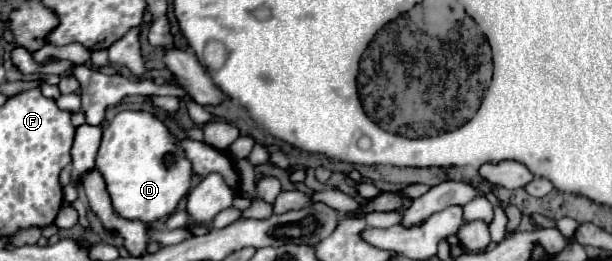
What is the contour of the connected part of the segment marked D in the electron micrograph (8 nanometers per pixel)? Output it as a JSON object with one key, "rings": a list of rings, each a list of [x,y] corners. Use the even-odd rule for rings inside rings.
{"rings":[[[129,110],[119,112],[119,114],[113,118],[113,122],[107,124],[107,126],[103,128],[103,140],[101,140],[101,146],[99,146],[99,152],[97,152],[97,162],[95,162],[95,166],[97,166],[97,170],[99,170],[99,172],[103,174],[103,178],[105,178],[105,184],[107,184],[107,192],[109,192],[109,196],[111,196],[113,210],[115,210],[121,218],[127,218],[127,220],[141,220],[143,224],[153,224],[153,222],[157,222],[157,220],[161,220],[161,218],[167,218],[171,212],[175,212],[179,200],[189,192],[191,174],[193,174],[193,172],[191,172],[191,162],[185,158],[185,152],[173,142],[169,130],[167,130],[153,114],[149,114],[149,112],[129,112]]]}

